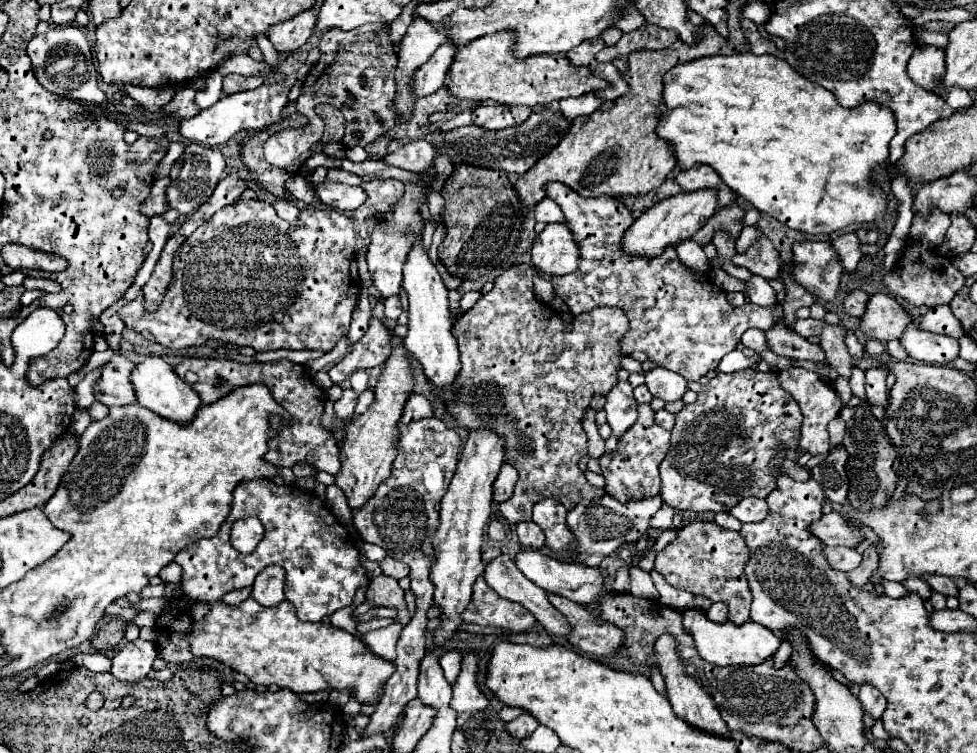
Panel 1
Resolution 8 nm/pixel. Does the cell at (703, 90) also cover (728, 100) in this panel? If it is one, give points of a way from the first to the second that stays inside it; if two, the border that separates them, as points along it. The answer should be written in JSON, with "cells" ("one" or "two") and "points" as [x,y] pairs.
{"cells":"one","points":[[716,93]]}

